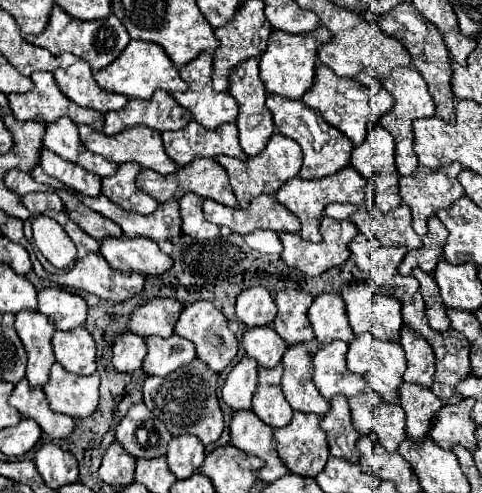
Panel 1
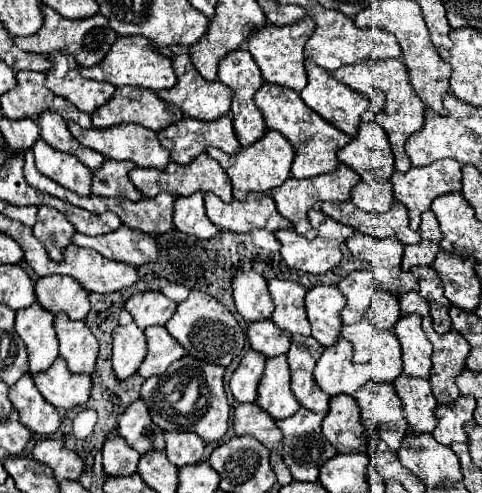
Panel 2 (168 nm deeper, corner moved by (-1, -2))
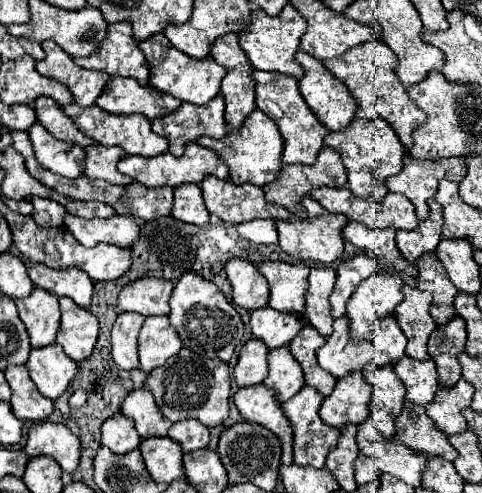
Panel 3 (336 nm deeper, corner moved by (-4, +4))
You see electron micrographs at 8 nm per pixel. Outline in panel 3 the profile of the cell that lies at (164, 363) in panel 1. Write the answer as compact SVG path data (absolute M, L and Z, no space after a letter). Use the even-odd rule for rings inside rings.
M146 317L138 335L138 357L140 369L150 373L156 367L162 367L168 357L176 355L182 349L182 341L168 317Z

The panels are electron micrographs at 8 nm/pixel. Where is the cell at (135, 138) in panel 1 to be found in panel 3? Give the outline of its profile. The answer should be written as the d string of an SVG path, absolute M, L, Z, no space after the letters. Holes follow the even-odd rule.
M76 103L64 105L62 109L84 135L92 137L100 145L108 145L108 147L118 145L128 155L144 155L144 157L152 157L152 155L160 155L160 153L168 151L168 141L152 131L150 121L144 115L112 115L112 113L106 113L104 109L100 109L98 105L90 105L84 109Z

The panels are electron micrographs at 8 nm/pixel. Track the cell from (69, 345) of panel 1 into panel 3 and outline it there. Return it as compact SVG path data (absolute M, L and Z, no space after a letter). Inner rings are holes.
M60 297L60 329L56 343L64 347L64 353L76 363L90 357L98 339L98 319L84 307L74 305L68 297Z

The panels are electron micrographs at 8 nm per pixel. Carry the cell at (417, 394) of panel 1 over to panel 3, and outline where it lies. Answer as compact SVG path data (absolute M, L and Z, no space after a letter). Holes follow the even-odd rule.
M402 357L394 365L396 375L402 379L406 385L406 399L418 405L426 405L432 401L436 395L440 383L438 383L438 373L436 365L432 359L426 361L414 361L412 357Z

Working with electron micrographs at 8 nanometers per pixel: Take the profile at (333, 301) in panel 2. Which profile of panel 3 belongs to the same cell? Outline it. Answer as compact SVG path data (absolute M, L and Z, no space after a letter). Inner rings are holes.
M312 267L310 269L304 317L324 337L328 337L332 333L334 319L330 315L328 297L330 297L330 291L334 287L334 281L336 281L336 271L332 267Z

